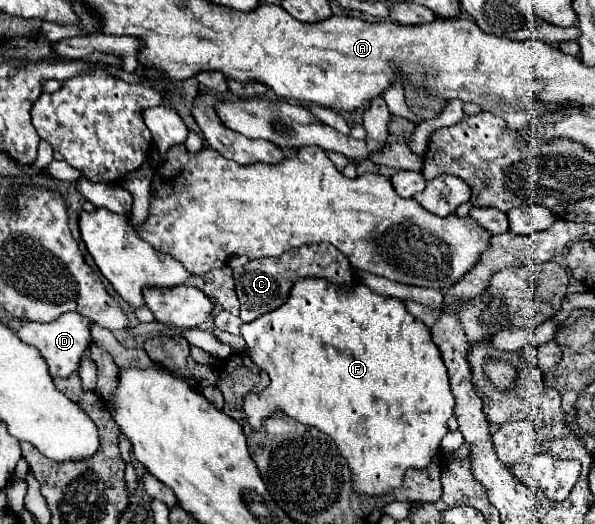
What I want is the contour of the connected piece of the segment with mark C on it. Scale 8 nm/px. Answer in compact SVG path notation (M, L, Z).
M313 243L313 245L301 245L297 249L285 251L281 257L263 257L263 259L253 259L245 267L233 271L235 279L235 291L241 303L241 321L251 323L257 317L281 307L287 297L291 287L295 285L297 279L325 279L333 285L355 285L357 275L353 275L353 267L345 259L343 253L339 253L331 243Z

